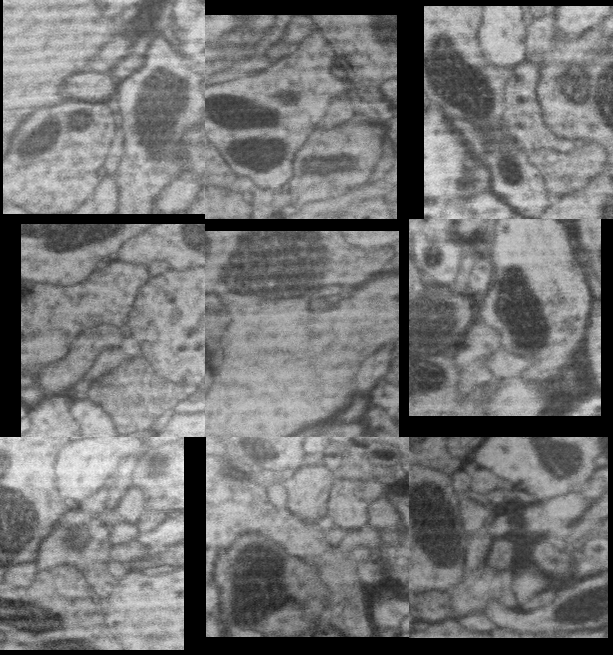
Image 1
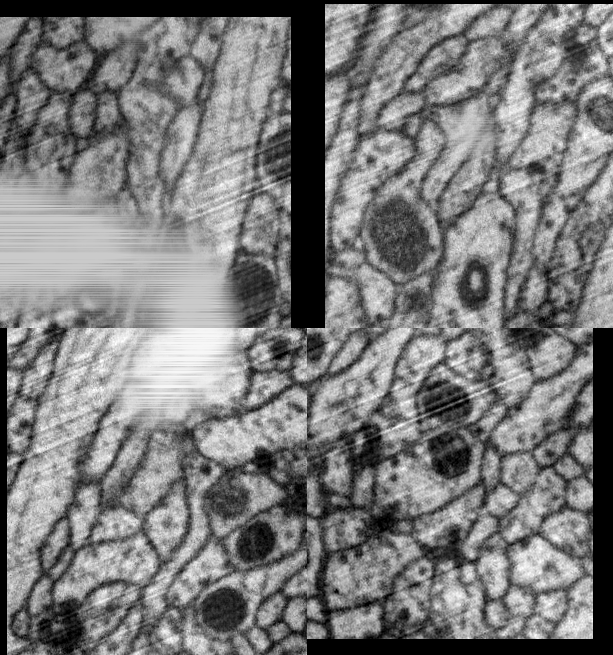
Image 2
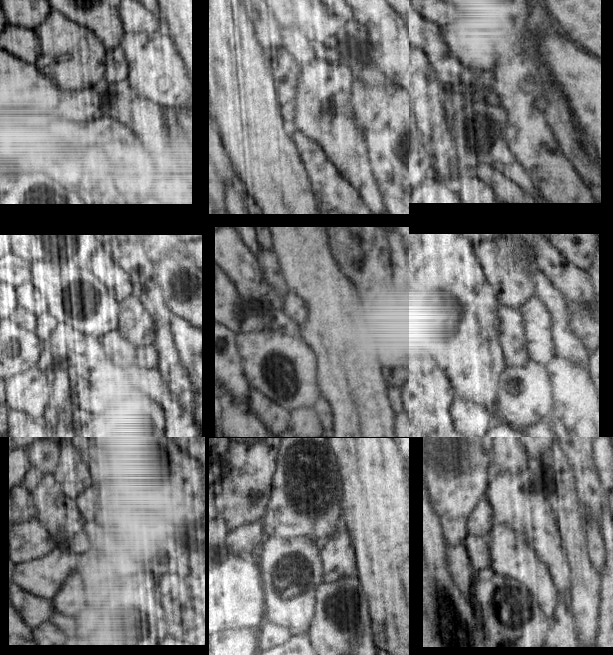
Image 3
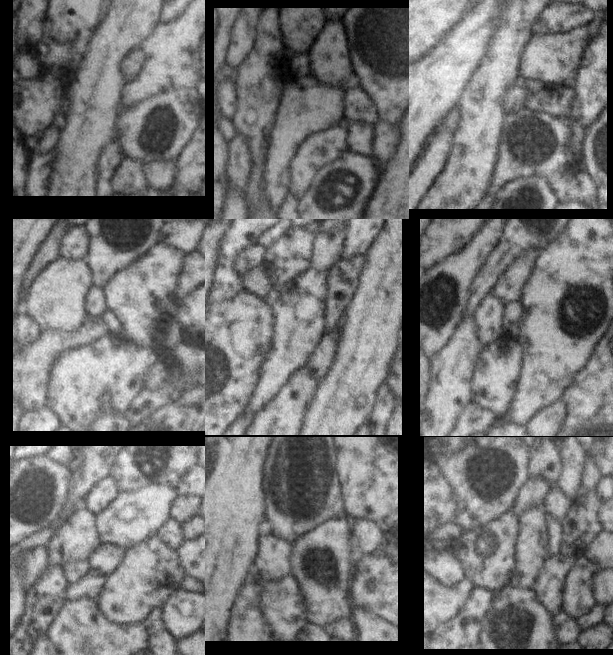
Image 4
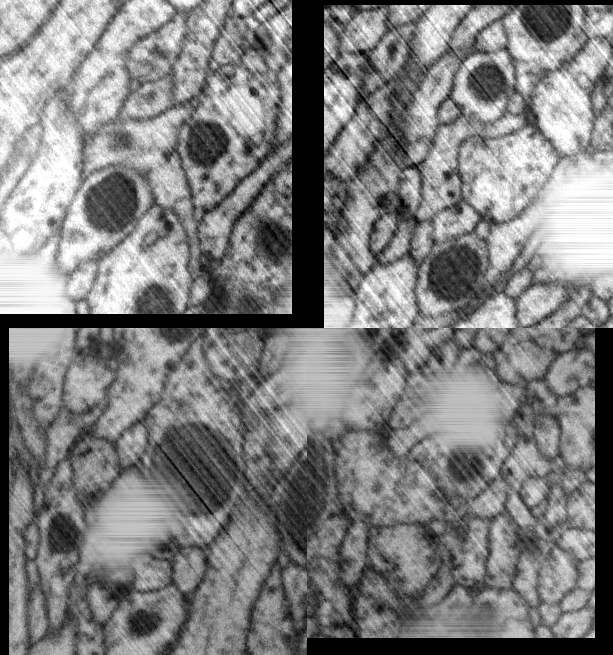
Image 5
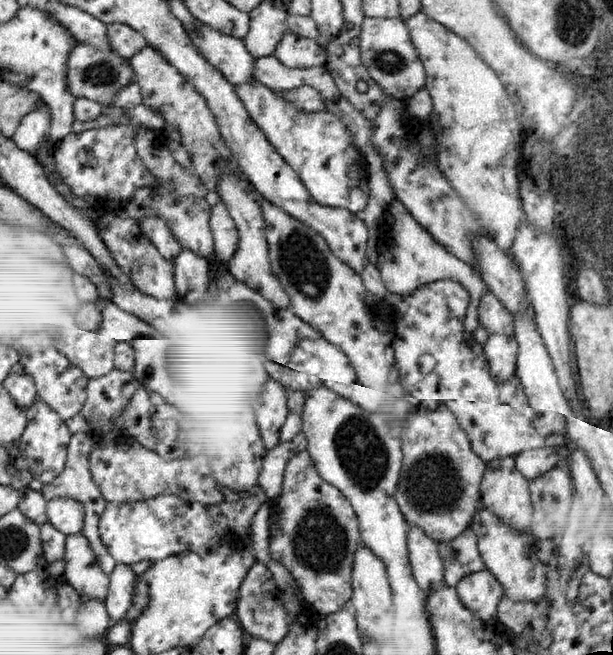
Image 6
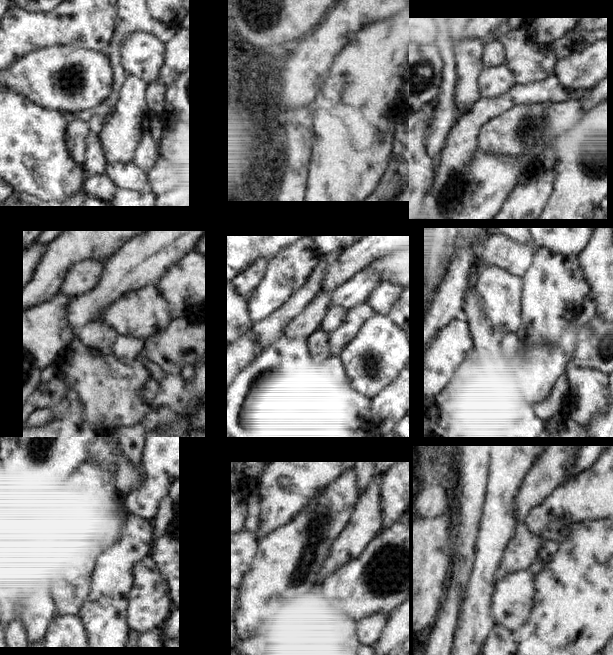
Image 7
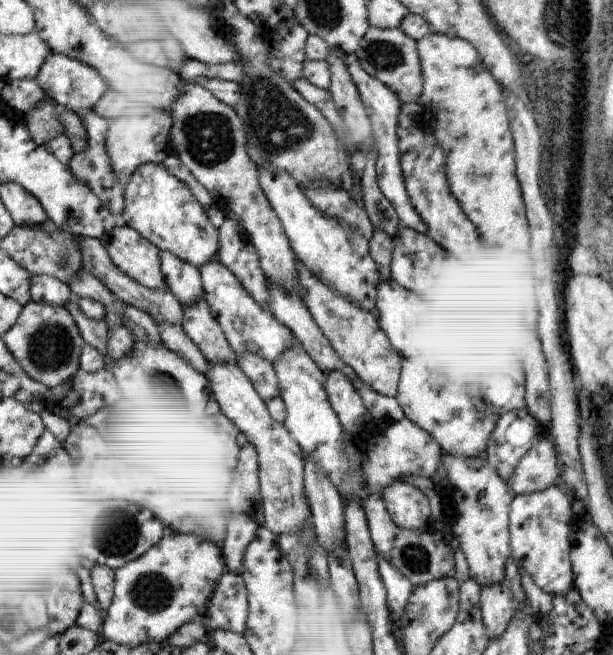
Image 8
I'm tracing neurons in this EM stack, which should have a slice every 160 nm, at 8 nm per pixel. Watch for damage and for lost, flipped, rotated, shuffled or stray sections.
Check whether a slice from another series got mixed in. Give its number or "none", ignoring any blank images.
1

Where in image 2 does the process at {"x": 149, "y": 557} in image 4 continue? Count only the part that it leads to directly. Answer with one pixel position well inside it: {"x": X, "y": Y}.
{"x": 463, "y": 356}

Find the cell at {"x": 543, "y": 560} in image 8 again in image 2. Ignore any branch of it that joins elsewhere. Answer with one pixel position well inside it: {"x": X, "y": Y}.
{"x": 82, "y": 112}

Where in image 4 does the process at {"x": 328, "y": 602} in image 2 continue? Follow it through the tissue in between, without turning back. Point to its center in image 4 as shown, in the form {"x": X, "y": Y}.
{"x": 380, "y": 585}

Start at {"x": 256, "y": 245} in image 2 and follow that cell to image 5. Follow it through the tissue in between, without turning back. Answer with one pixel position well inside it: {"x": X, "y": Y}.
{"x": 299, "y": 586}

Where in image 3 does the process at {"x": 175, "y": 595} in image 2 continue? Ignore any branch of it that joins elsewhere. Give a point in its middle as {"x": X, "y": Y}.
{"x": 102, "y": 266}

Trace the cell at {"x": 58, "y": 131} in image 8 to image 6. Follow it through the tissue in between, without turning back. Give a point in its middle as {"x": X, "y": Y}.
{"x": 8, "y": 104}

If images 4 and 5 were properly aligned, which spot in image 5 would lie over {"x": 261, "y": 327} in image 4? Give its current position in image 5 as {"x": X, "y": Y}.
{"x": 253, "y": 97}

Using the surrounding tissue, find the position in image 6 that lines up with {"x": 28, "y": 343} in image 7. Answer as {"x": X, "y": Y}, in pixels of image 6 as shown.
{"x": 181, "y": 108}

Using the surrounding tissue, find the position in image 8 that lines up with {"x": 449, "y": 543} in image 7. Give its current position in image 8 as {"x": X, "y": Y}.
{"x": 576, "y": 316}

